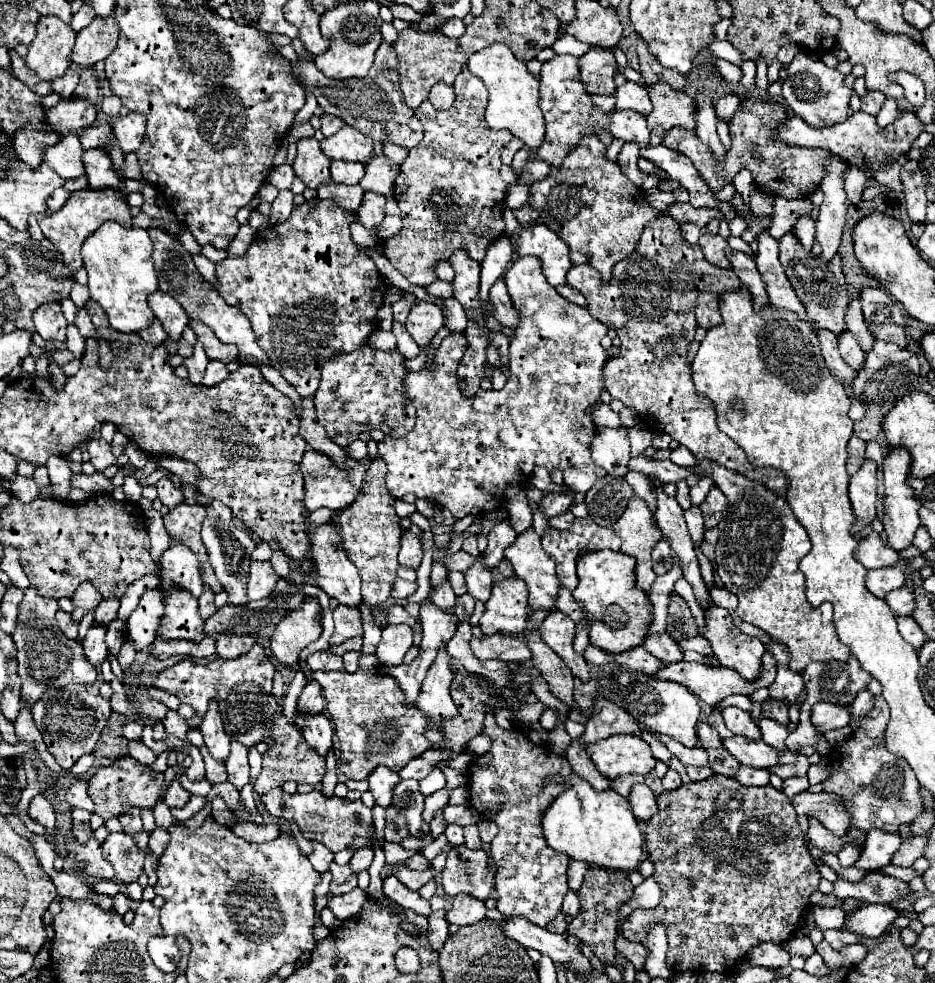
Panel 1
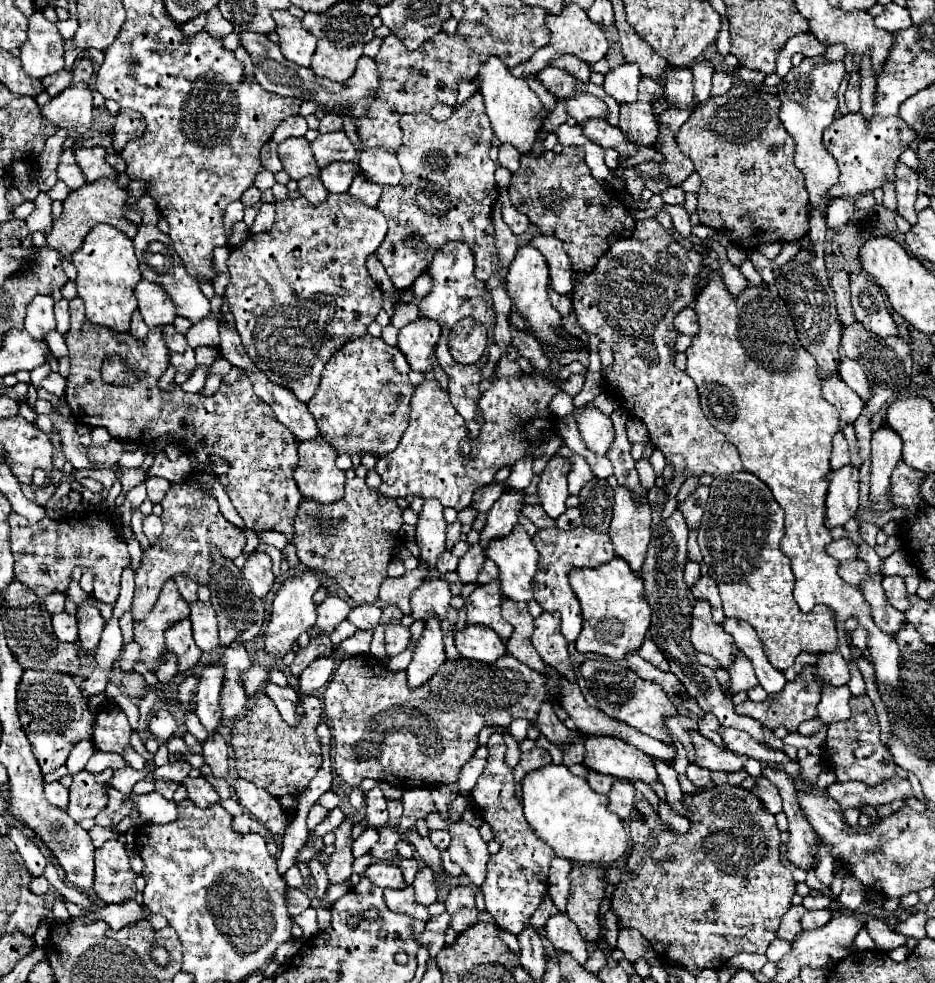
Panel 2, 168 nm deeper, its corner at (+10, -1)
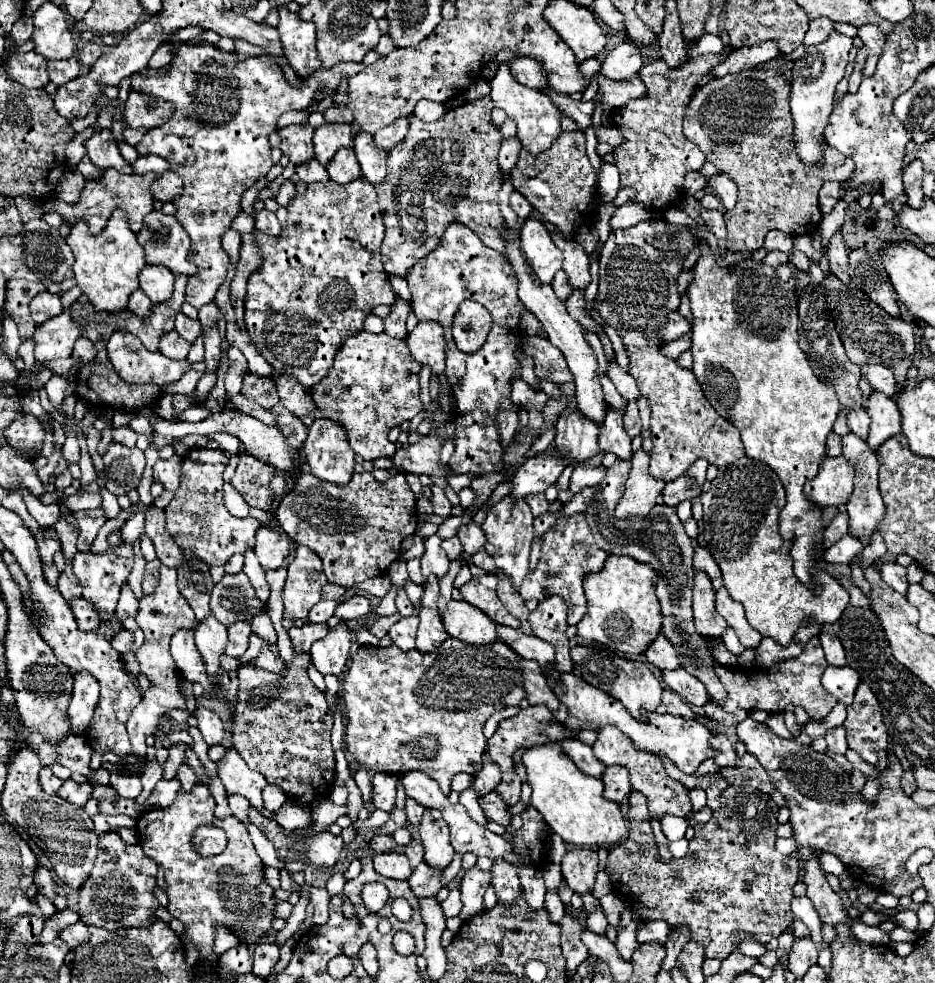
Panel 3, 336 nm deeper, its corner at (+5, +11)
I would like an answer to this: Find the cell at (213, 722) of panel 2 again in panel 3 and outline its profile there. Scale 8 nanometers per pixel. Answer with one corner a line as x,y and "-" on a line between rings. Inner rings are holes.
212,614
206,620
202,620
196,628
196,646
206,664
206,672
212,680
216,680
218,672
222,672
220,658
226,650
226,640
228,640
226,626
220,624

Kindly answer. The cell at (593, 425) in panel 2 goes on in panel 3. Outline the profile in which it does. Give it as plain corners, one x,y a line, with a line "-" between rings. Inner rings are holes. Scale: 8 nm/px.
506,226
506,232
504,232
504,238
506,238
506,258
508,262
512,264
514,268
514,274
518,278
518,298
522,300
522,304
542,322
546,334
548,334
548,340
560,348
560,352
564,354
566,362
568,362
568,368
570,372
574,374
574,384
576,384
576,400
578,400
578,412
582,416
586,416
588,420
596,422
596,424
602,424
604,418
606,418
606,410
608,410
608,404
604,400
604,392
602,392
602,384
600,384
600,374
598,374
598,360
596,360
596,354
592,350
592,346
588,344
586,340
586,328
576,322
568,312
566,312
566,306
562,300
556,298
552,286
548,284
540,284
532,272
532,268
526,264
522,252
520,252
520,238

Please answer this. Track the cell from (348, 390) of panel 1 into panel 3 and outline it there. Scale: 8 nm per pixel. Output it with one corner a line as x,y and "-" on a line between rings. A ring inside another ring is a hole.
366,330
346,338
334,358
334,366
312,388
312,398
322,418
338,422
350,442
350,448
364,460
392,456
396,446
388,440
392,428
412,420
420,410
418,364
404,340
392,338
386,332
370,334

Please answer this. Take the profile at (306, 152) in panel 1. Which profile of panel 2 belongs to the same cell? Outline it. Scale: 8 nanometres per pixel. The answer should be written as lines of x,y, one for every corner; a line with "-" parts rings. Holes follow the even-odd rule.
287,138
285,142
281,142
279,158
283,162
283,170
293,180
301,180
303,176
319,176
317,162
305,138

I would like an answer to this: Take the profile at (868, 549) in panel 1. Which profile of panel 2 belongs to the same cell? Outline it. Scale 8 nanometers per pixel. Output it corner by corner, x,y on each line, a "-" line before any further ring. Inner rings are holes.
849,538
833,540
833,542
829,544
829,548
825,548
825,552
827,552
829,556
833,556
835,560
839,560
839,562
857,560
857,546
855,546

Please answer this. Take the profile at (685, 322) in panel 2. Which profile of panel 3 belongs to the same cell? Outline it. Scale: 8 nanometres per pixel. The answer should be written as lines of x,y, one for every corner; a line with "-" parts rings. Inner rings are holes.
672,312
664,324
664,328
658,332
662,342
670,342
680,338
682,334
688,334
692,330
692,322
688,318
684,318
680,312

